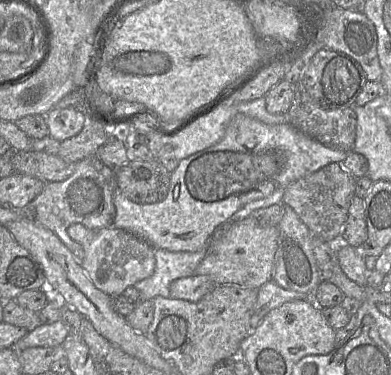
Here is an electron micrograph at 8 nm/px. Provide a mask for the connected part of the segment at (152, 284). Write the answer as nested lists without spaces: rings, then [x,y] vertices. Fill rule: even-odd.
[[[207,245],[197,252],[170,252],[155,249],[155,269],[153,274],[134,287],[140,292],[142,300],[155,297],[170,298],[171,284],[180,278],[195,275],[195,270],[207,253]]]

